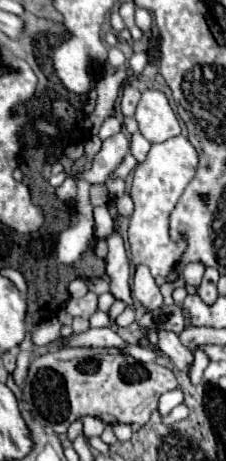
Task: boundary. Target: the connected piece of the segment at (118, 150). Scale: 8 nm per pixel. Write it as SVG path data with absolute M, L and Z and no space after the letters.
M115 133L109 139L103 141L99 153L93 159L93 165L89 171L83 173L83 177L89 183L105 183L107 175L123 161L123 157L129 153L129 139L125 133Z

